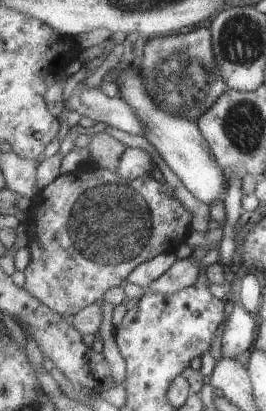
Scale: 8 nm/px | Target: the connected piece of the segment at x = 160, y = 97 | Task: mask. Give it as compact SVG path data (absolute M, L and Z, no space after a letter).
M207 26L191 28L185 34L164 35L147 40L140 66L148 84L149 94L164 109L191 117L197 122L198 118L230 89L220 74L212 32Z

